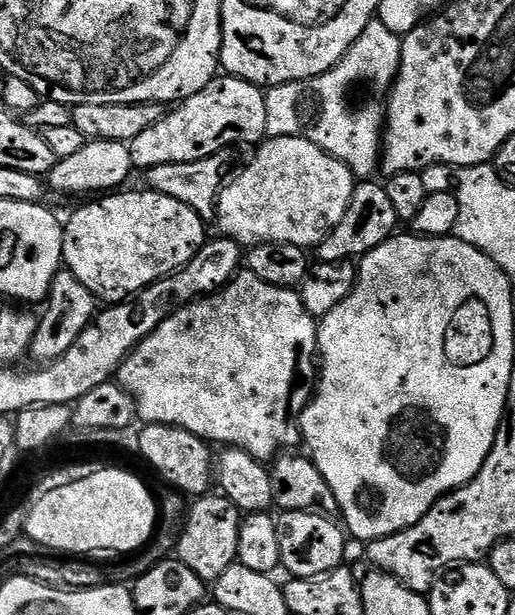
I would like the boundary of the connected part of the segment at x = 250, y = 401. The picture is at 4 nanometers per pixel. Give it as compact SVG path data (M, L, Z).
M240 271L223 289L215 293L198 298L181 305L175 313L170 314L152 335L148 335L126 356L126 362L118 368L116 374L117 384L127 389L137 403L138 415L143 422L152 425L174 425L177 429L188 431L192 435L201 437L207 443L219 441L219 446L244 449L248 455L263 463L273 462L274 458L283 451L290 451L294 444L302 441L300 418L306 410L306 405L316 388L320 372L320 358L318 356L318 326L319 322L304 307L302 295L298 289L285 289L276 287L272 283L264 283L257 275L248 271Z

